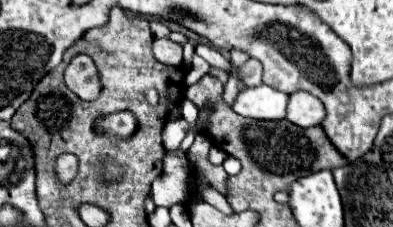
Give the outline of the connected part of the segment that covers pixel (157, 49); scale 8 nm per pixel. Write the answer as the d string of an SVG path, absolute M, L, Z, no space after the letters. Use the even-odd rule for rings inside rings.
M154 39L152 43L154 57L170 67L177 67L183 62L183 47L178 43L172 43L170 39Z

